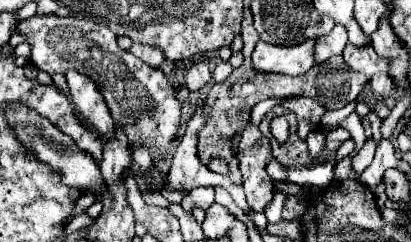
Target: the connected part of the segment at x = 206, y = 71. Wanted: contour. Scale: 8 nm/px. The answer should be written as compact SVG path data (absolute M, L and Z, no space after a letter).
M198 62L191 66L185 76L185 86L188 90L196 92L206 86L211 80L212 72L205 62Z

